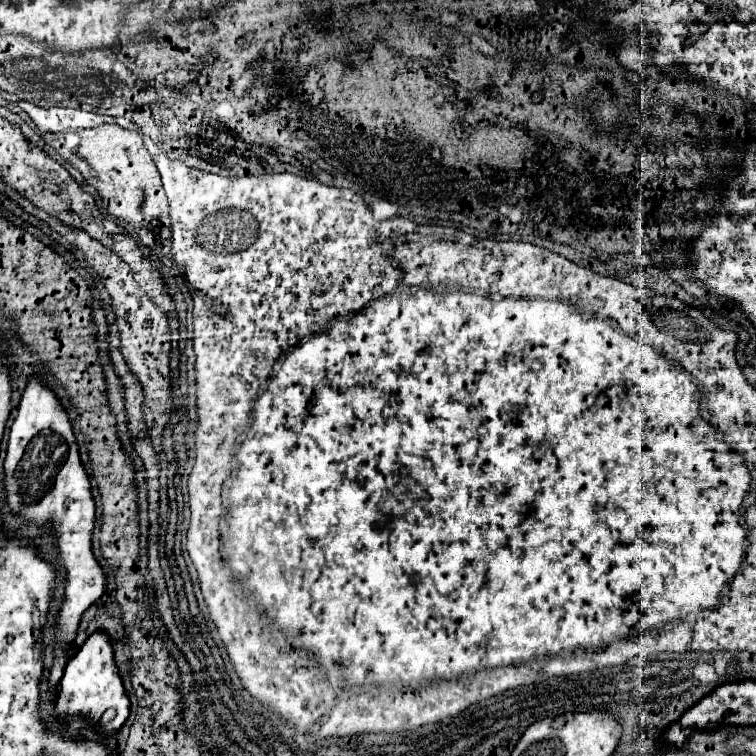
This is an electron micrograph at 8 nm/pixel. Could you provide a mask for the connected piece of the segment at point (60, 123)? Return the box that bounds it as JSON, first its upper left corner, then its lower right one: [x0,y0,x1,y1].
[20,102,84,132]

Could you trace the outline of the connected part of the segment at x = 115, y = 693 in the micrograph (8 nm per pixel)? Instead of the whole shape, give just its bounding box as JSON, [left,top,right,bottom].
[56,632,130,736]

